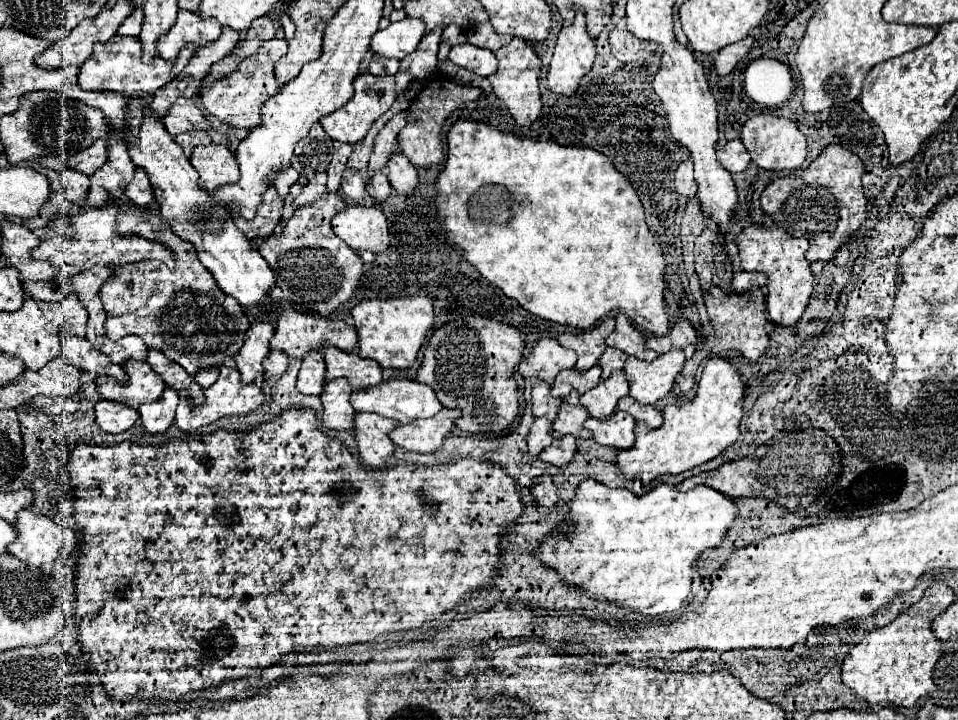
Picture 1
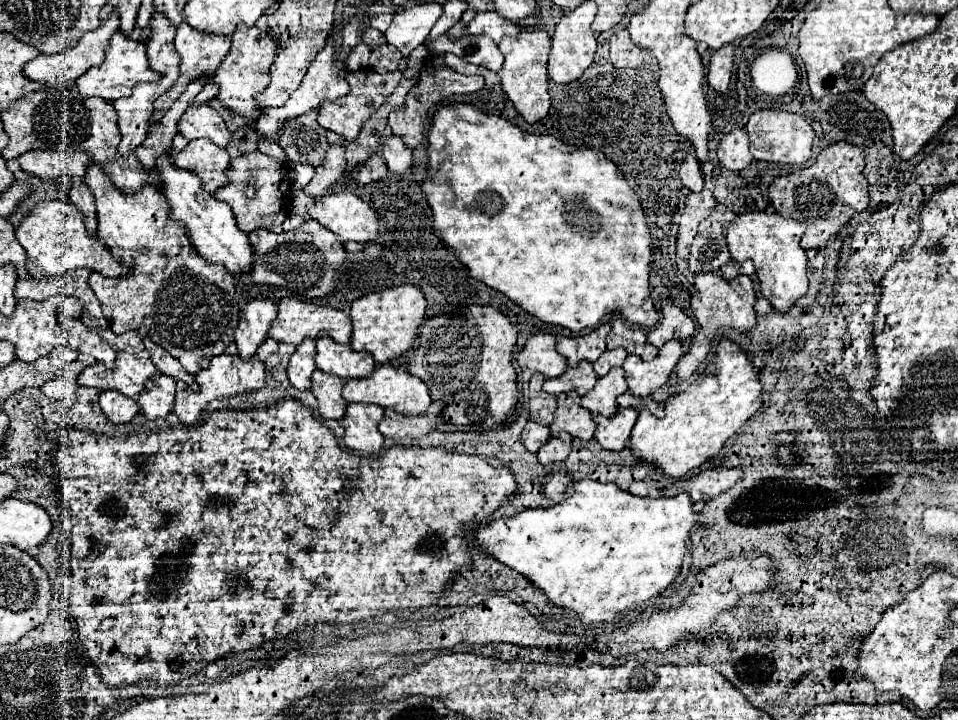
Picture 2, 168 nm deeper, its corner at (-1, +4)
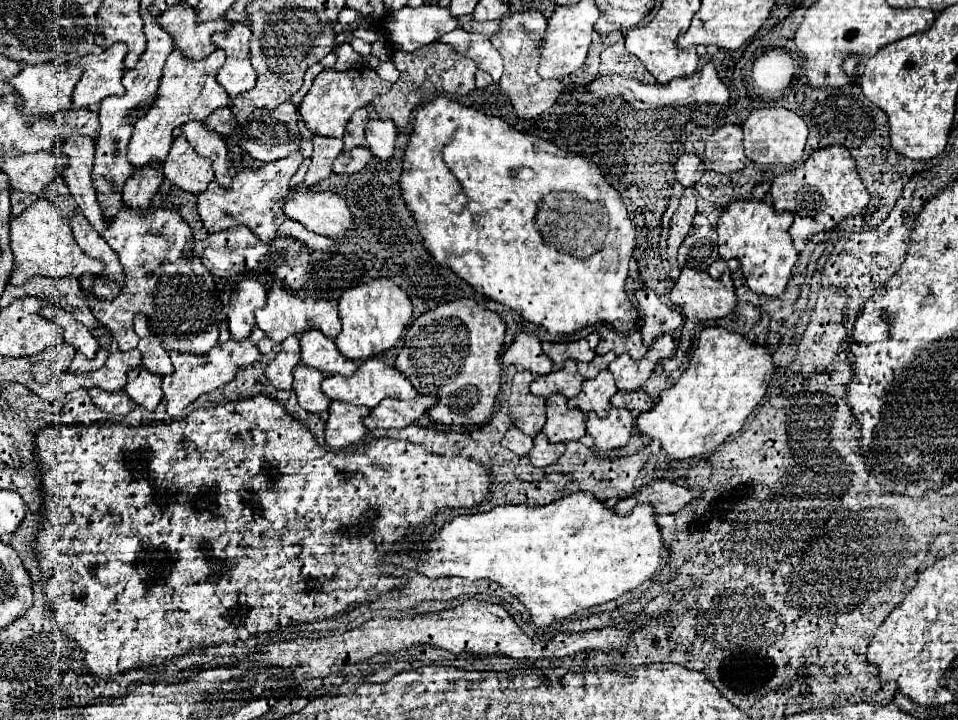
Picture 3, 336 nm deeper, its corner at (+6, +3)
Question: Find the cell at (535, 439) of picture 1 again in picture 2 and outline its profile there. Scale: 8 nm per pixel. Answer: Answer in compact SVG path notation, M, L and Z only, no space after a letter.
M528 421L526 427L524 427L524 431L522 431L520 441L524 443L524 447L526 447L530 453L538 453L538 449L548 441L548 437L550 437L550 429L548 429L548 427Z

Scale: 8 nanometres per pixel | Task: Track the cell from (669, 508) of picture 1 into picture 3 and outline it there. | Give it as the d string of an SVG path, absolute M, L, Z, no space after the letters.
M573 492L551 504L527 508L523 504L497 506L485 514L457 516L445 522L441 532L433 536L429 546L423 548L419 558L393 556L391 562L403 568L417 570L429 578L439 576L461 576L467 580L489 578L507 588L515 598L519 598L531 612L535 626L545 628L553 622L565 620L581 610L611 602L625 592L635 590L645 580L649 580L661 566L661 552L665 540L657 524L657 516L651 504L635 506L629 514L621 516L613 508L605 506L591 492Z

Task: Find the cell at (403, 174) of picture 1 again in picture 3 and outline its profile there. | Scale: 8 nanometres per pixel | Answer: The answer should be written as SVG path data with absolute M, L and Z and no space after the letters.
M379 118L369 120L365 138L373 156L377 156L381 162L391 160L395 152L395 140L397 140L397 128L393 120L379 120Z

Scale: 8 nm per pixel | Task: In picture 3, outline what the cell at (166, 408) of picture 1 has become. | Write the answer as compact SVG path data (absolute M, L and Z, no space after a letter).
M135 368L129 372L125 392L137 406L143 406L145 410L153 412L163 398L161 376L151 374L145 368Z

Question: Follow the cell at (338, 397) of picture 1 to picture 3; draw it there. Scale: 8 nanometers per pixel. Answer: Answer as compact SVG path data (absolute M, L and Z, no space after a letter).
M301 364L293 370L293 376L295 376L293 390L297 394L299 406L313 414L327 412L331 400L325 396L325 392L321 392L321 382L325 380L325 374Z

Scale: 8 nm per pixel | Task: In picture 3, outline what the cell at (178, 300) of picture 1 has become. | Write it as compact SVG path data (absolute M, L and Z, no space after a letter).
M73 136L57 146L59 154L69 156L69 166L63 172L69 192L93 230L97 230L118 254L125 273L125 284L113 300L101 300L95 296L93 286L97 276L79 278L93 316L111 332L119 350L125 350L125 336L133 336L135 316L143 314L149 320L151 332L163 342L167 352L209 352L219 340L219 326L227 320L227 314L215 288L215 276L207 272L203 260L197 256L183 256L189 240L193 238L189 224L183 222L177 212L167 208L137 210L129 206L121 206L121 212L117 212L117 216L107 224L97 200L97 190L93 188L93 148L95 142L89 136Z

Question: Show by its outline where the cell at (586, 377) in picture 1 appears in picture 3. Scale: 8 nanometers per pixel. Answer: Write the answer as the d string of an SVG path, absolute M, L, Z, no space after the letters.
M567 360L565 366L557 372L551 372L547 376L539 376L531 384L531 392L541 398L549 398L553 394L563 394L565 398L573 398L581 392L583 376L577 372L577 362Z

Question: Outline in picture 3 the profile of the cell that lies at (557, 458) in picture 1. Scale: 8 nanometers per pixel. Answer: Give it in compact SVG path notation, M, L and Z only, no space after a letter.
M539 432L535 438L533 438L533 448L529 452L529 460L533 466L537 468L543 468L543 466L549 466L553 462L559 460L559 456L563 454L565 450L565 444L551 444L547 440L547 436L543 432Z

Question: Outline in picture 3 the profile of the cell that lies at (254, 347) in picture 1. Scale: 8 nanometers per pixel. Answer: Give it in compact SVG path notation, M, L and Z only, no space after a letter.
M243 278L229 302L227 322L233 340L245 340L255 326L255 310L267 304L267 292L255 278Z

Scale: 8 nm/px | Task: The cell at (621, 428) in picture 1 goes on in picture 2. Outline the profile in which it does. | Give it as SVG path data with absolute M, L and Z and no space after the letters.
M618 409L616 415L612 417L604 417L604 415L596 415L596 435L594 439L608 451L622 451L630 439L632 427L638 419L638 411L636 409Z

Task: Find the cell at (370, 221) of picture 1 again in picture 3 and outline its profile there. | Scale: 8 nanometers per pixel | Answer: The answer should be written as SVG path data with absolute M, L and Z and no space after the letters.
M333 192L287 196L283 212L287 218L293 218L315 234L327 238L343 236L353 226L349 206L339 194Z

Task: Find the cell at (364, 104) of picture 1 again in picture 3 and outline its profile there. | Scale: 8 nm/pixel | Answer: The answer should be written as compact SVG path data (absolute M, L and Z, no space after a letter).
M359 66L345 72L335 72L331 68L325 68L315 80L303 102L299 104L299 114L307 128L317 136L333 136L343 138L345 126L349 118L355 114L355 110L365 108L377 94L385 94L391 90L391 82L385 82L373 68Z

